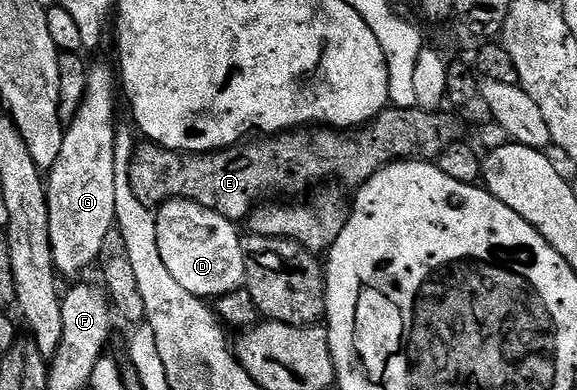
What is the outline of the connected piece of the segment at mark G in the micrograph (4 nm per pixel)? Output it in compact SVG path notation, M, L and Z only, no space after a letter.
M92 65L88 71L85 97L78 107L76 118L67 125L62 139L62 152L58 163L47 174L48 210L50 211L50 247L54 255L56 272L61 278L76 277L83 269L97 264L102 251L102 239L116 224L114 211L114 143L116 142L116 93L118 97L118 73L108 65Z

